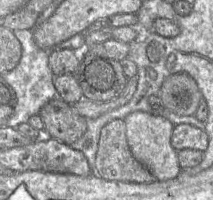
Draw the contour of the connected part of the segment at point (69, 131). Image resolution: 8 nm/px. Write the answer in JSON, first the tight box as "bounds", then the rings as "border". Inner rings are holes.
{"bounds":[38,97,87,145],"border":[[[58,97],[46,103],[38,114],[44,123],[43,136],[67,145],[80,139],[87,130],[87,119]]]}

